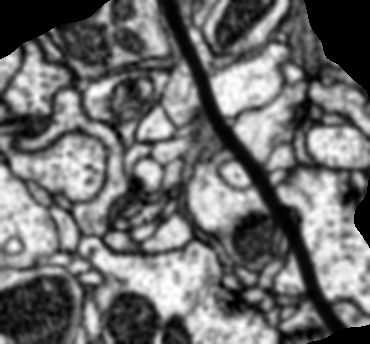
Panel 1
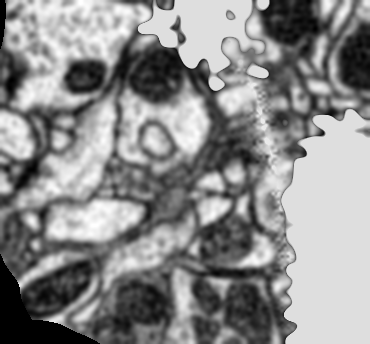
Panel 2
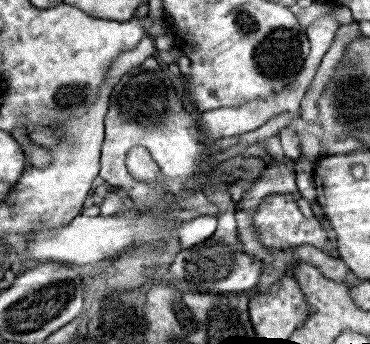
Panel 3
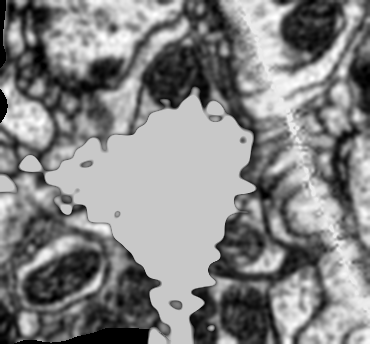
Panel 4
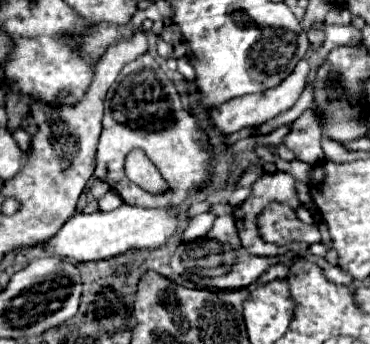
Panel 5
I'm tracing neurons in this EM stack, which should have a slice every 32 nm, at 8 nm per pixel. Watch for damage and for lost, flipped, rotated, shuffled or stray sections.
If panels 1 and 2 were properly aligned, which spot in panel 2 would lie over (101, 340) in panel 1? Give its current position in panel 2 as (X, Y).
(322, 10)

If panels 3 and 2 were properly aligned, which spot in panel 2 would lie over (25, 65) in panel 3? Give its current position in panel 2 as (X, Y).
(39, 46)

